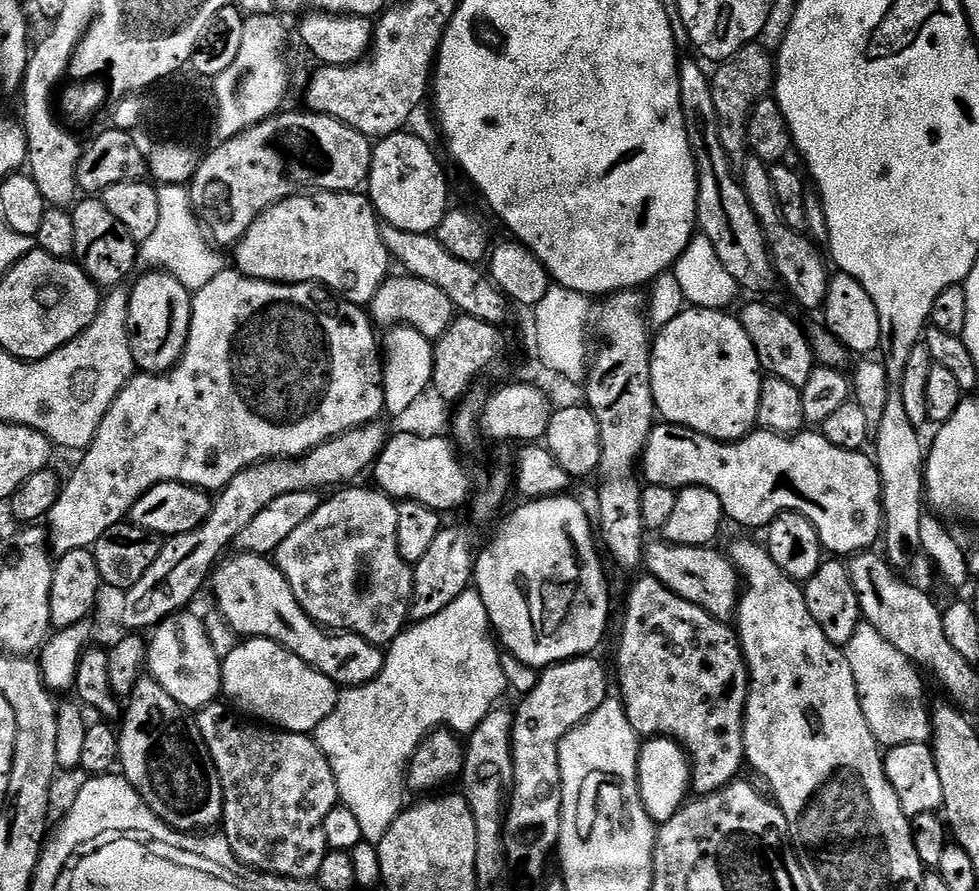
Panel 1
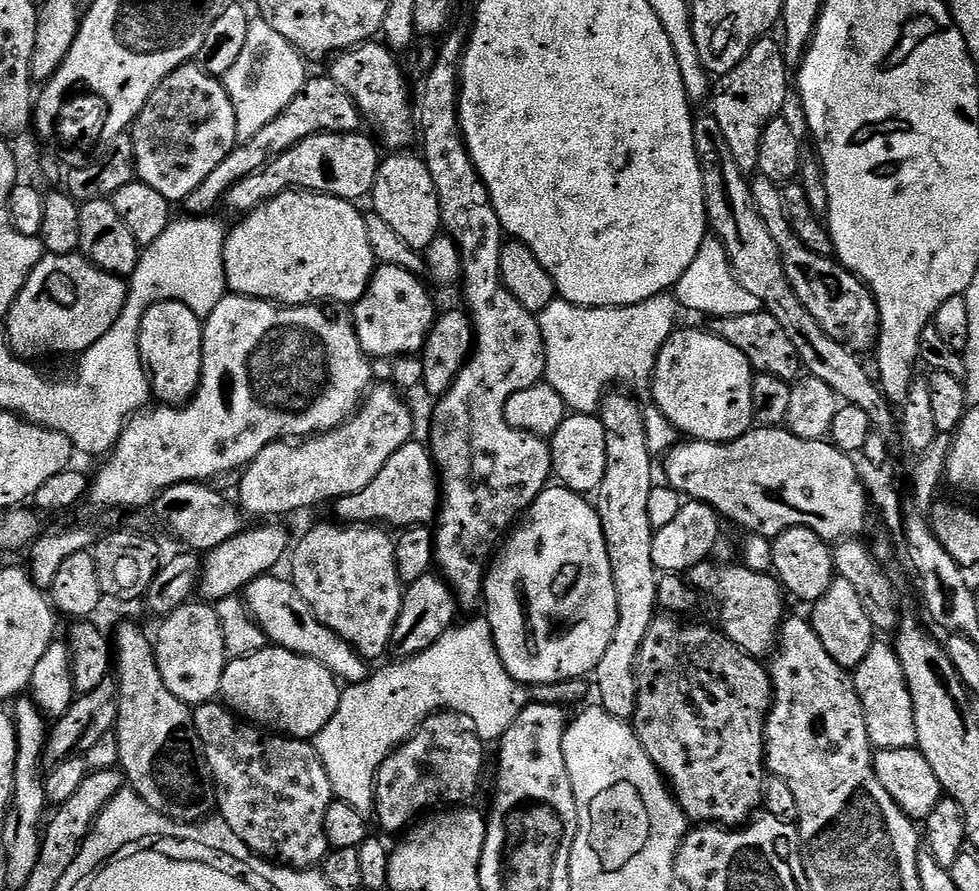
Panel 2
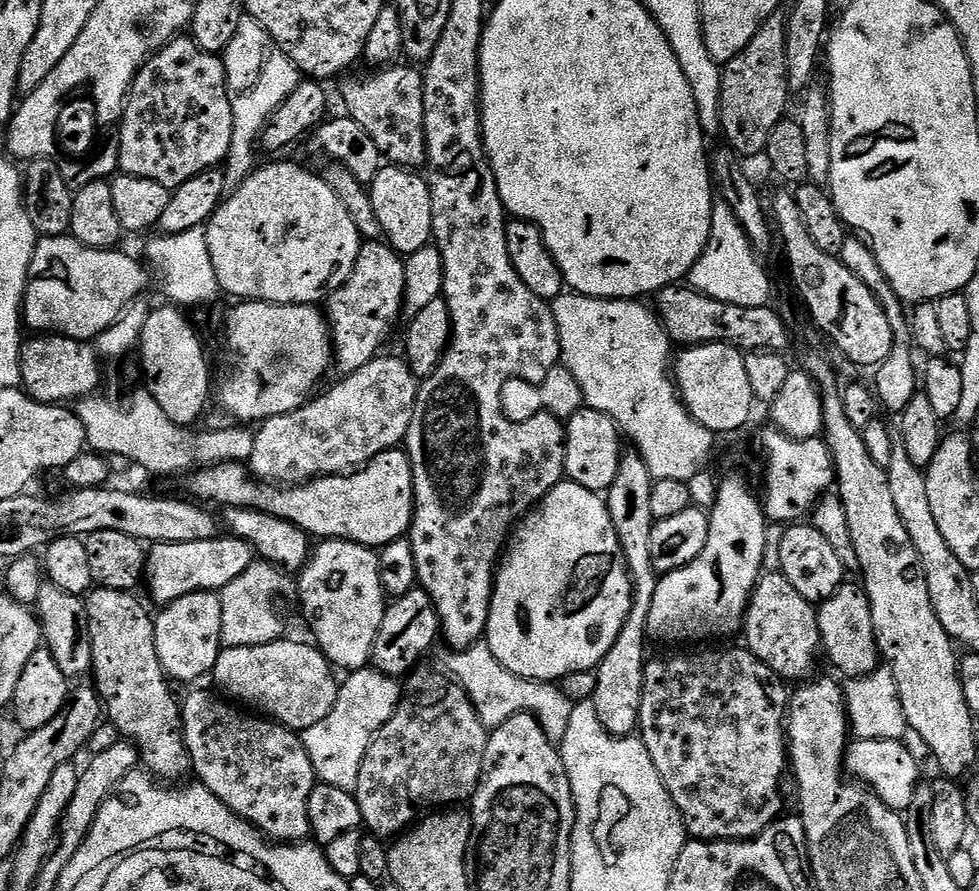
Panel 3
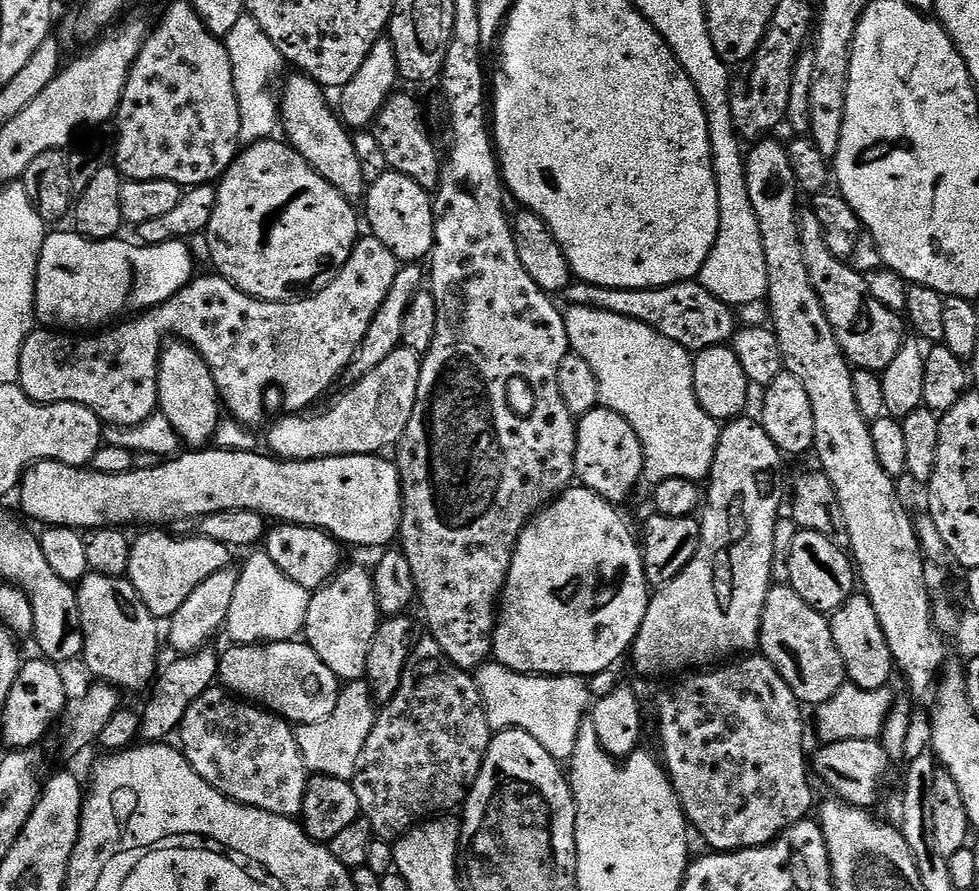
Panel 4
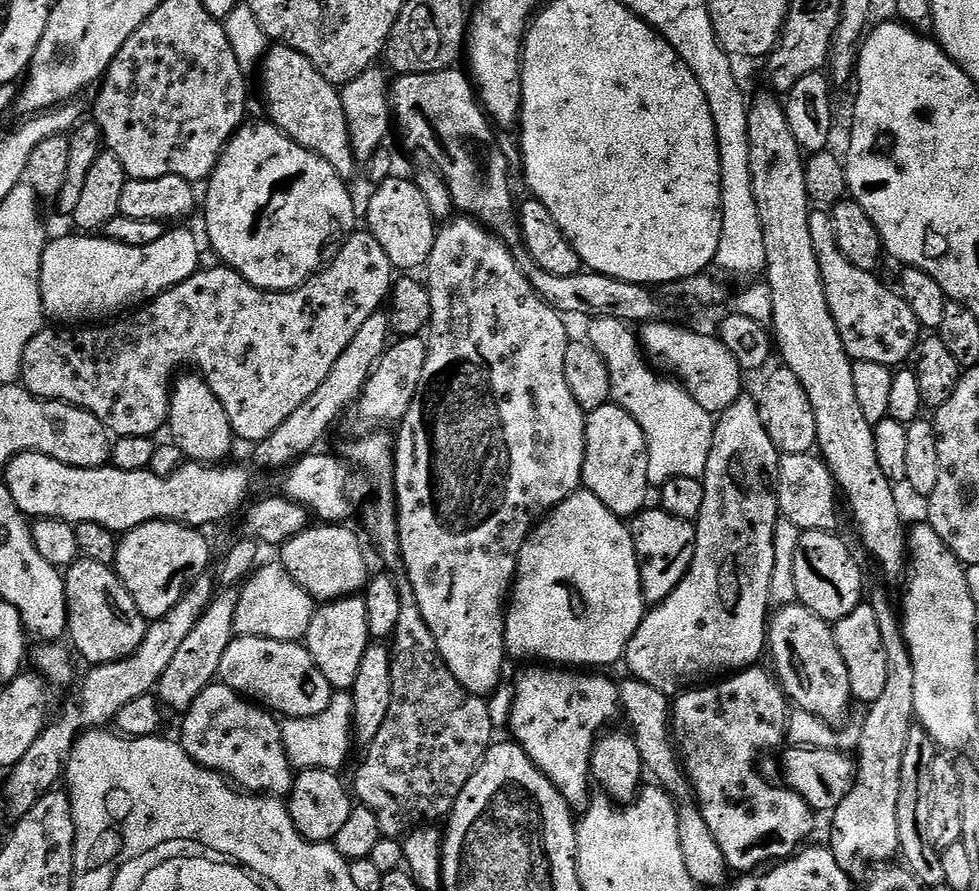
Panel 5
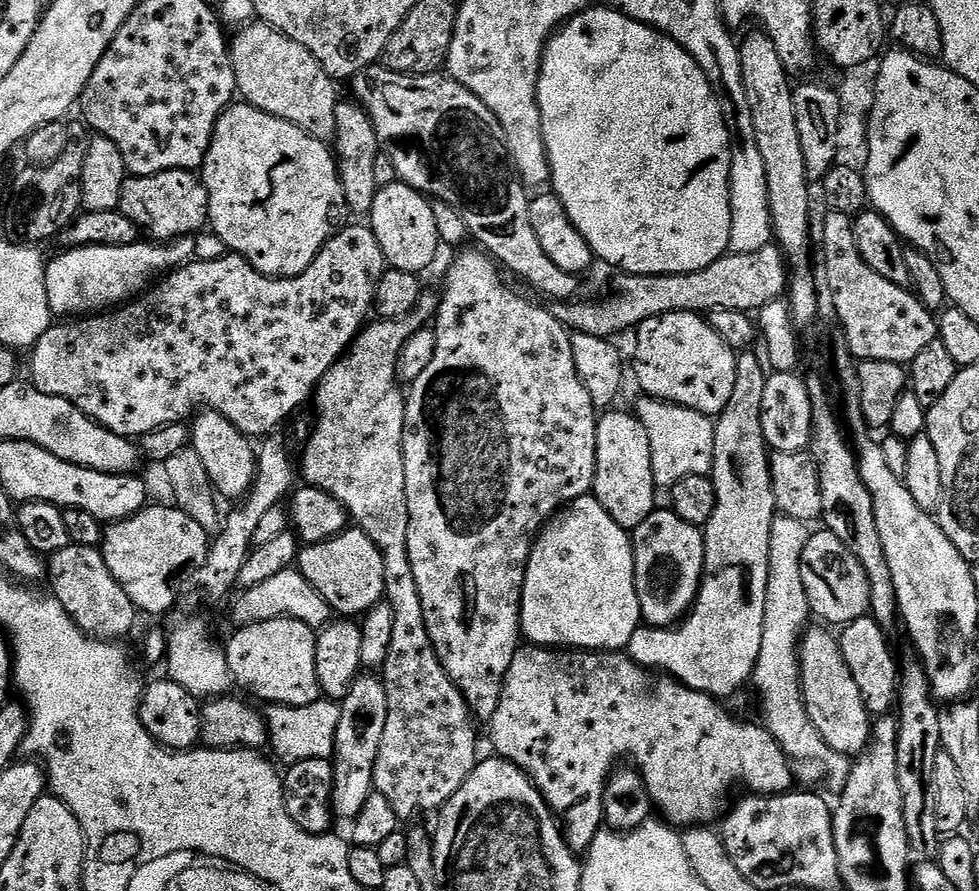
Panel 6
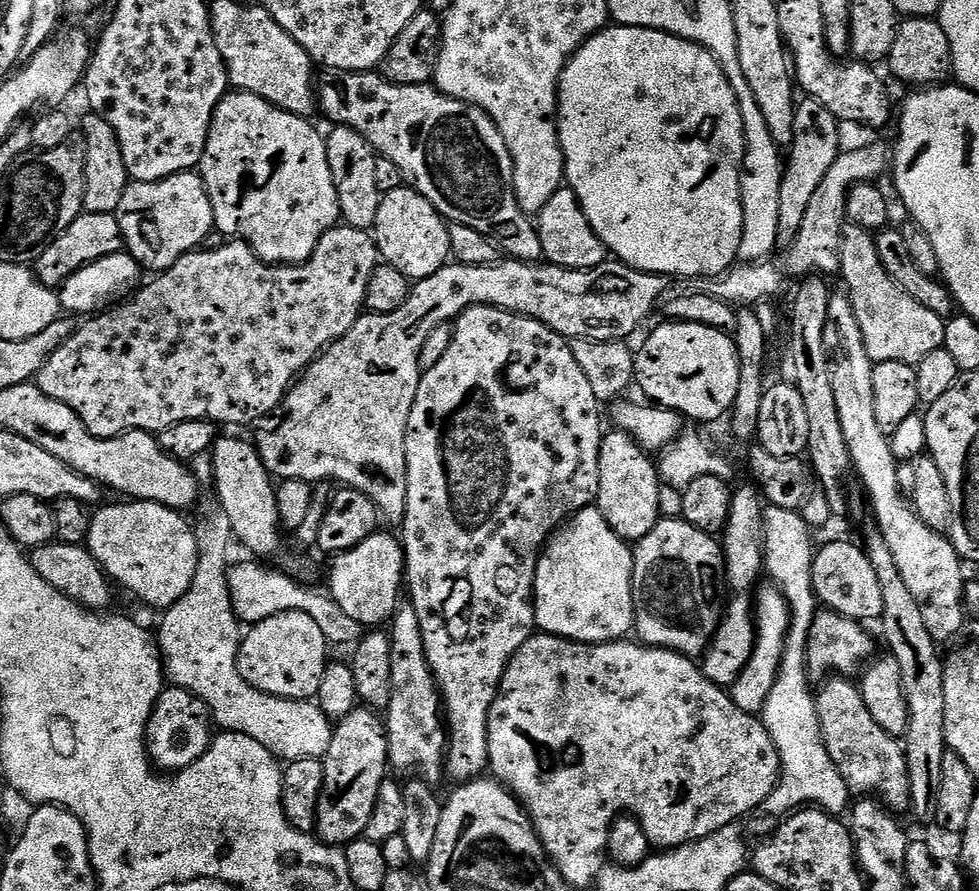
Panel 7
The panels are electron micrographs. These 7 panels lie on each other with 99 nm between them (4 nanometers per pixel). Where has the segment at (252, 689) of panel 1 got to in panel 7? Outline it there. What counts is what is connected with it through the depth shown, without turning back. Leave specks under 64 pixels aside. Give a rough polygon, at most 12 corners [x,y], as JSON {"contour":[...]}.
{"contour":[[310,615],[251,625],[242,678],[278,698],[312,700],[330,663]]}

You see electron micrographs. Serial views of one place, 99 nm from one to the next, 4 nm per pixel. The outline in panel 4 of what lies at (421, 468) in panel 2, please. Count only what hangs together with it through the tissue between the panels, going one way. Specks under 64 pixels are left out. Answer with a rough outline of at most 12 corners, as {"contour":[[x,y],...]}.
{"contour":[[204,446],[106,474],[38,460],[40,526],[250,510],[344,546],[397,539],[383,455],[282,460]]}

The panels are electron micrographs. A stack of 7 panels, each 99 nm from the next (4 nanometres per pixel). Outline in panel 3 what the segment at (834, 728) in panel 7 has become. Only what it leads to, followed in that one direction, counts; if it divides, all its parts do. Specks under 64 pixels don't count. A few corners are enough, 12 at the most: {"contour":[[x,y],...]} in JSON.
{"contour":[[764,572],[742,636],[781,680],[804,682],[822,648],[816,608]]}

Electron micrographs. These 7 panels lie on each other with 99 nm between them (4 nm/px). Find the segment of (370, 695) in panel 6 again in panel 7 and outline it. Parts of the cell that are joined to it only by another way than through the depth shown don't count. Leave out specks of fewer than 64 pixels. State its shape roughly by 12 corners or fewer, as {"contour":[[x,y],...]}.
{"contour":[[357,706],[333,727],[314,832],[363,837],[389,775],[386,724]]}

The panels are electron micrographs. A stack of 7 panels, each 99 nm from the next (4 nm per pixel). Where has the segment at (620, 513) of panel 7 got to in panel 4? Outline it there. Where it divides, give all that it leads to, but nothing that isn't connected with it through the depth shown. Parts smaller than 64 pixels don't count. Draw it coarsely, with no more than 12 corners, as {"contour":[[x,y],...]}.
{"contour":[[603,406],[579,417],[575,479],[620,506],[641,483],[634,426]]}

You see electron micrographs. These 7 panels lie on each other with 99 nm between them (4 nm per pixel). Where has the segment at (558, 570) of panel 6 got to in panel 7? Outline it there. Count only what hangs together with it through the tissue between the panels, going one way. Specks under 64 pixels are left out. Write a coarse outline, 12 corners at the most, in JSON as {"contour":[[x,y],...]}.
{"contour":[[595,506],[536,562],[537,629],[583,644],[636,622],[633,549]]}

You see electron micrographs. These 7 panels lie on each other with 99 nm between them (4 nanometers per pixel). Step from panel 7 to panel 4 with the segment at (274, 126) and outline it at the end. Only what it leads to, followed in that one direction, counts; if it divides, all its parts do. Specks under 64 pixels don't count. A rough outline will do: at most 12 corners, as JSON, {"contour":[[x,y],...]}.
{"contour":[[283,139],[216,188],[217,273],[258,300],[324,287],[362,232]]}

